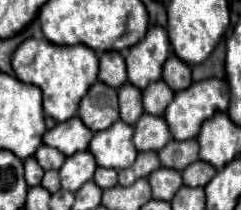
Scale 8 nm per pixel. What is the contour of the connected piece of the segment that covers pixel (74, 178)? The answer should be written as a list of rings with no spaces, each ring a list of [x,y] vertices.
[[[79,151],[65,159],[63,167],[59,169],[61,175],[61,187],[67,191],[77,191],[83,183],[93,179],[93,173],[97,169],[95,157],[89,151]]]

